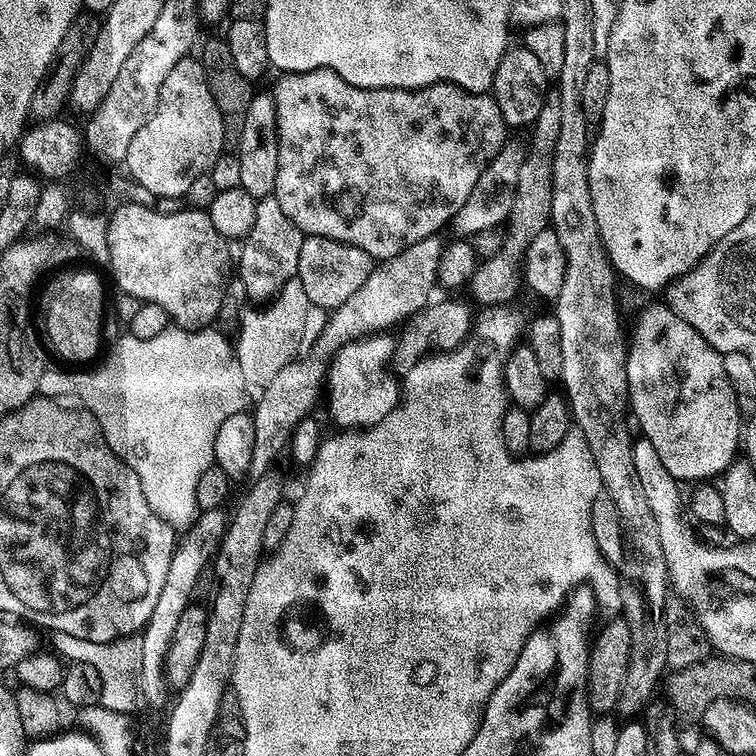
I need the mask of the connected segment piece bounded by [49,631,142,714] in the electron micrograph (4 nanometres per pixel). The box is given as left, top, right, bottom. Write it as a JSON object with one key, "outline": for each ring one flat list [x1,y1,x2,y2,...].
{"outline":[[65,632,49,633,49,647,65,661,89,662,101,675,101,705,112,711,131,713,135,700,138,700,139,672,142,658,142,640,138,634,120,636,108,643,94,643,89,639,75,638]]}

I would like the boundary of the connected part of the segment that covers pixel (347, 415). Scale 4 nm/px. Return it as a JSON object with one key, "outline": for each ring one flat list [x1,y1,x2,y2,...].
{"outline":[[377,334,361,340,355,340,349,346,341,348,327,365,326,392,328,390,328,416,337,424,340,430,363,430,373,422,381,420,385,414,391,412,402,399,402,388,392,380,376,380,376,372,384,368,384,363,392,356,398,344,391,340,391,335]]}

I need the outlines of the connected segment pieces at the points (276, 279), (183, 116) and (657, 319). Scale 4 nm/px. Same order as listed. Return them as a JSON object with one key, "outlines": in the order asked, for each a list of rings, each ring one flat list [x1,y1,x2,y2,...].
{"outlines":[[[275,195,256,201,253,228,242,240,244,249,240,252,238,271,238,277,245,283,249,301,271,301,290,281,296,279,301,239,302,234,294,226,294,222,290,222,290,218,282,214,282,206,278,206]],[[192,59,178,62,178,66,166,74,166,82,162,82,154,110,146,118,142,130,130,138,130,150,126,150,123,163,128,167,127,175,152,196,184,198,194,180,211,173,214,162,225,151,222,114,218,114,218,106,214,106,214,98,210,98,208,84,204,81,203,63,199,59]],[[665,303,652,304,640,312,632,328,632,341,626,344,626,382,630,412,640,423,643,439,654,446,662,466,677,482,708,482,725,473,738,456,742,416,734,390,726,378,724,357]]]}

